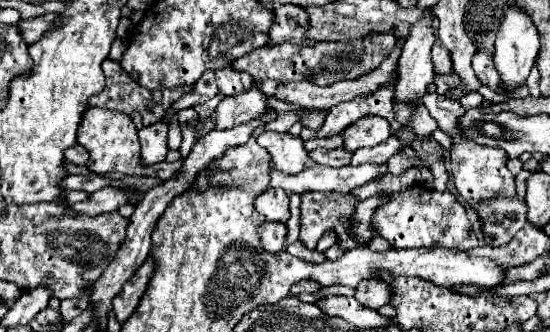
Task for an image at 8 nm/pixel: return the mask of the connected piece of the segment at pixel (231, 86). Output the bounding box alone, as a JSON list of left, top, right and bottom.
[215,66,253,96]

